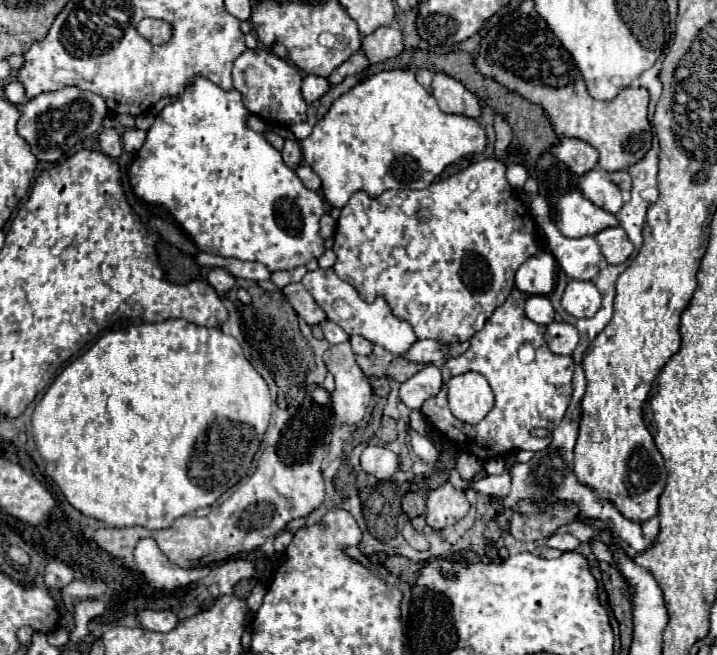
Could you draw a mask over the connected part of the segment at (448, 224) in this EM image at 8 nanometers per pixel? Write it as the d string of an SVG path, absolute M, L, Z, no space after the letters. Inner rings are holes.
M484 158L480 162L470 164L466 170L462 170L450 178L440 179L434 184L430 184L424 190L386 190L376 198L370 198L362 190L356 192L350 198L350 202L342 208L340 218L338 218L338 226L336 226L336 234L334 234L334 248L332 248L336 252L334 272L338 274L340 280L352 284L358 290L358 294L368 302L372 302L376 296L384 296L386 302L390 304L394 316L408 320L418 338L432 338L442 344L464 342L464 340L470 340L470 336L474 332L478 332L484 326L484 322L490 318L490 314L506 300L506 296L514 288L514 272L520 268L520 264L526 262L528 256L538 254L534 230L536 230L536 224L530 218L530 214L526 214L524 202L518 200L518 196L514 194L514 190L510 188L510 184L506 180L506 164L496 158ZM472 180L476 182L476 188L470 188Z

